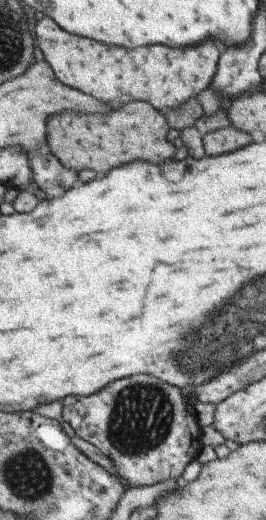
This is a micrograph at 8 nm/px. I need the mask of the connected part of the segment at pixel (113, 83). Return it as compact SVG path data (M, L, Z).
M43 18L35 27L37 42L39 42L37 45L45 56L49 56L49 60L57 72L57 78L61 82L65 82L67 86L81 88L83 92L93 94L95 98L101 98L107 104L117 106L117 104L125 104L131 100L145 100L162 112L167 108L179 108L181 104L189 102L193 96L199 98L200 94L212 85L217 71L220 69L222 54L219 52L219 46L215 44L217 40L205 42L205 46L197 46L197 48L189 48L189 50L173 50L167 46L143 46L143 48L127 50L121 46L107 46L97 40L67 34L57 26L59 24L53 18Z

